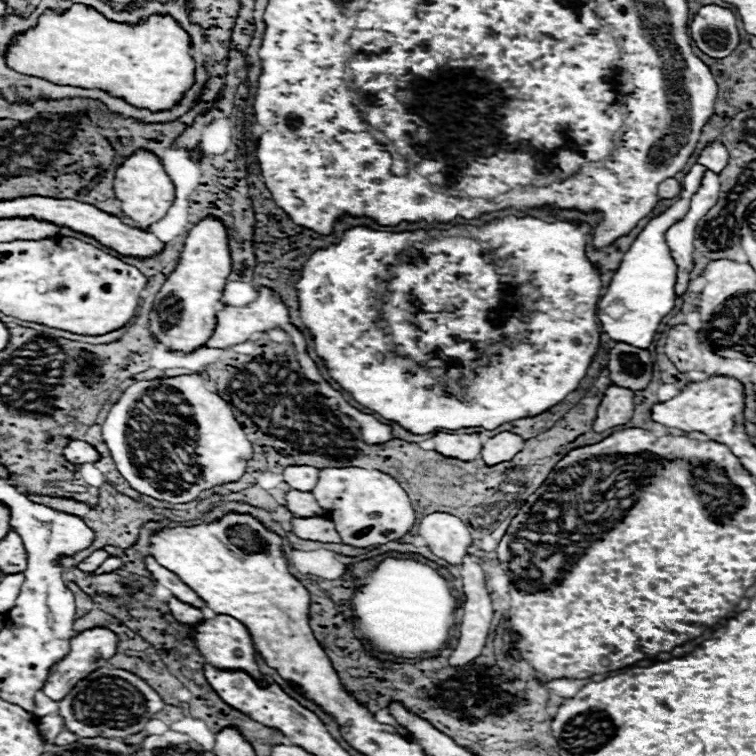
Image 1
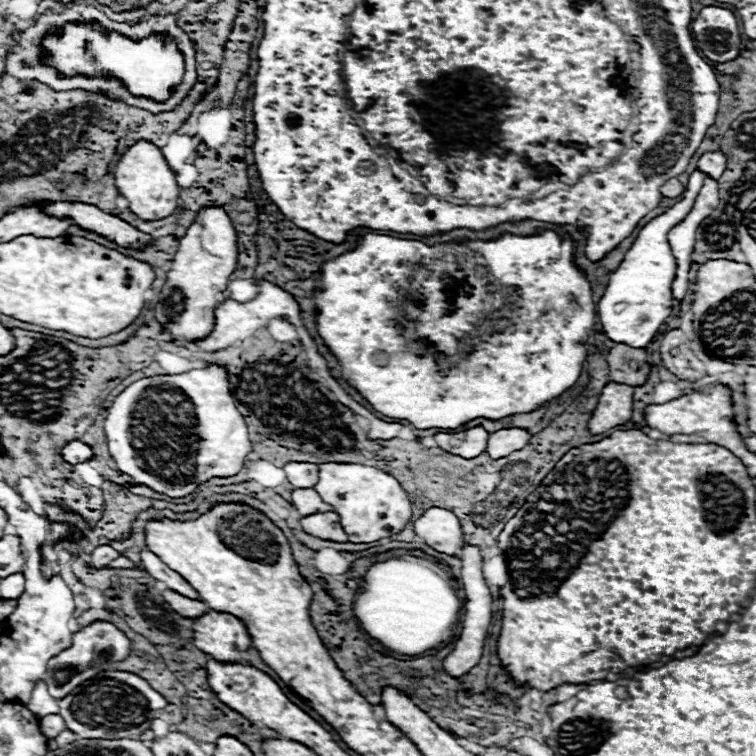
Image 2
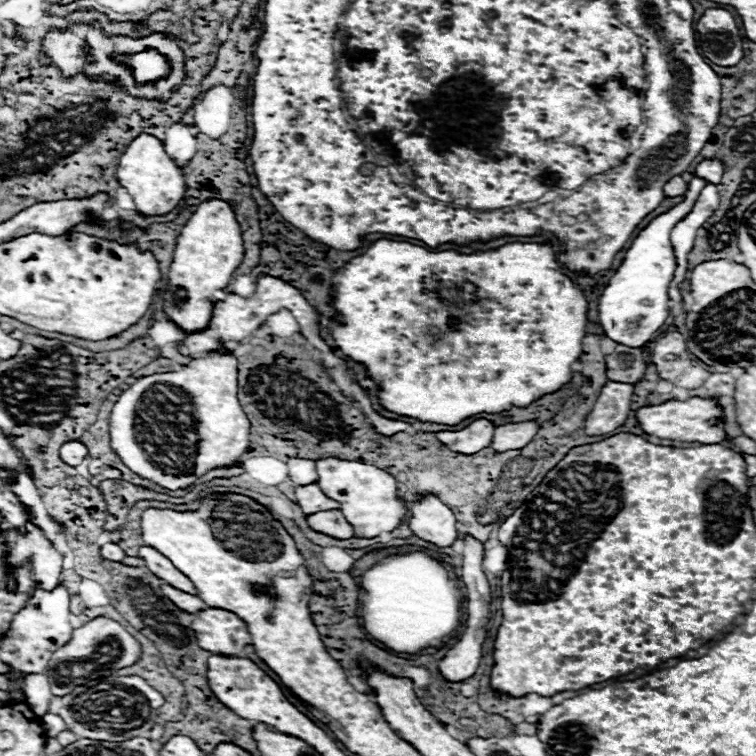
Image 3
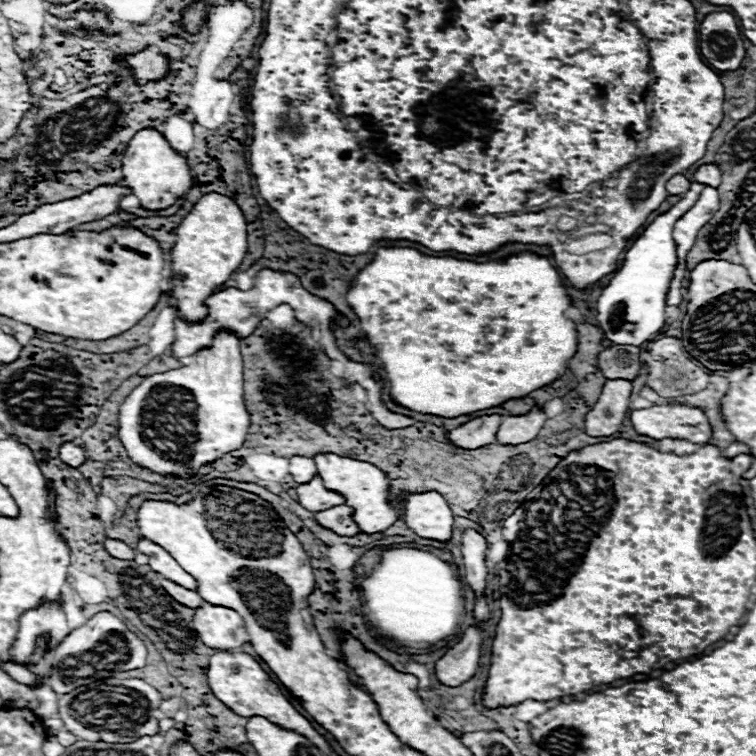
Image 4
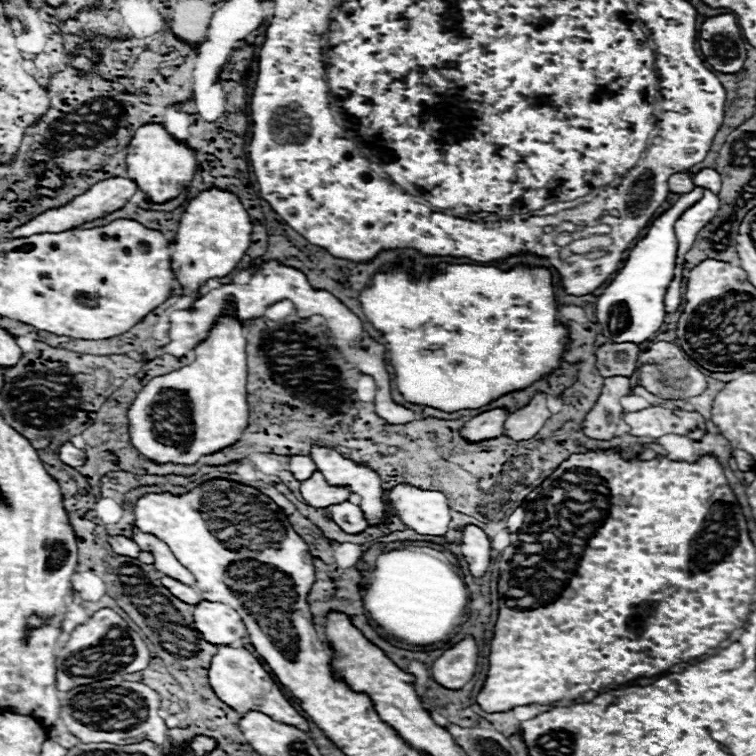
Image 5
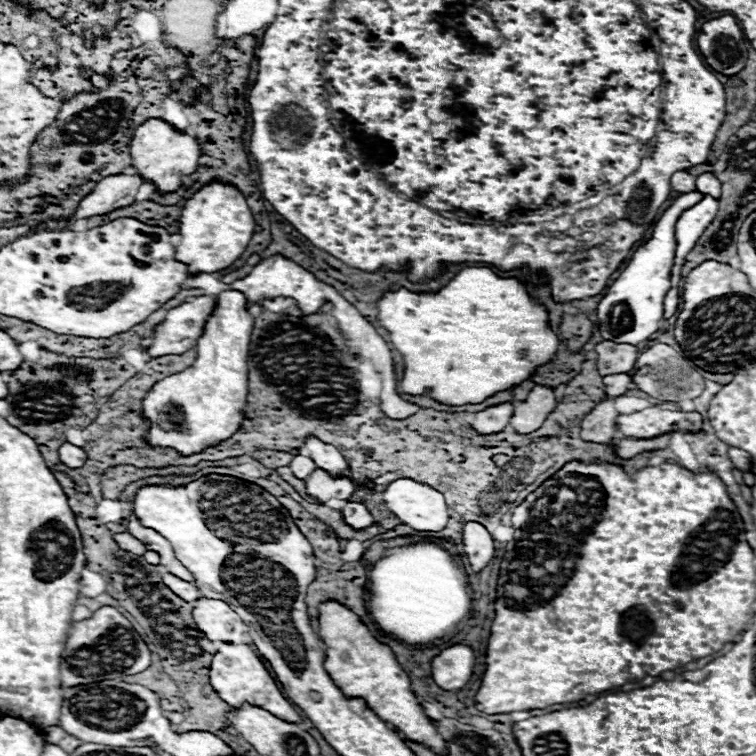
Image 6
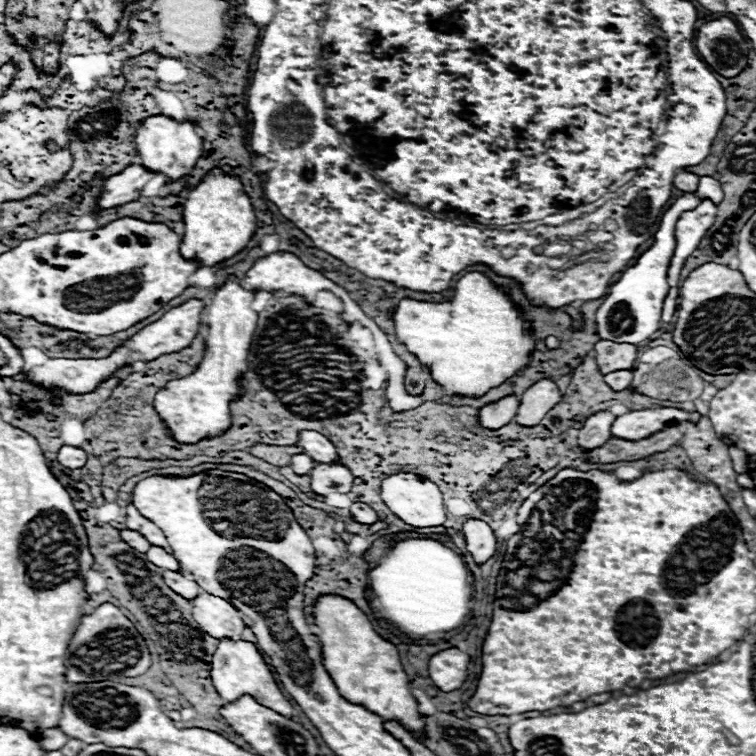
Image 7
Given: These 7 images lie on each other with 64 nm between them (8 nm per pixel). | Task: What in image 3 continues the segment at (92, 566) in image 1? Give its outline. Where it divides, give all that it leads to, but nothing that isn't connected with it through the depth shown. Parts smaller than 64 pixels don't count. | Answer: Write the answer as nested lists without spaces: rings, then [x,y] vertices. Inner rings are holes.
[[[112,542],[104,544],[104,546],[100,548],[100,554],[102,554],[104,560],[110,560],[110,562],[120,562],[120,560],[126,556],[126,554],[122,552],[122,548],[116,546],[116,544],[112,544]]]

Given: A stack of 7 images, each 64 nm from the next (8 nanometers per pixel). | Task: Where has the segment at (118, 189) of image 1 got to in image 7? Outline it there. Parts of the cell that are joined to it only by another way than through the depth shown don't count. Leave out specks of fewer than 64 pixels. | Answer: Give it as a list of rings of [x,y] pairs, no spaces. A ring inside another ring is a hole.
[[[152,116],[142,122],[136,130],[136,148],[140,156],[140,164],[152,172],[164,174],[164,178],[178,180],[194,170],[198,158],[202,156],[202,138],[196,134],[194,124],[190,122],[176,122],[168,116]]]

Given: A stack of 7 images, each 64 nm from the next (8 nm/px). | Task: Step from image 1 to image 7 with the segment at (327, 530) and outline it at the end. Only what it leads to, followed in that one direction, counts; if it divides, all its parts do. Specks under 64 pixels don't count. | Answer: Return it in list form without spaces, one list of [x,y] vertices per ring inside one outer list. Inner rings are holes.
[[[354,502],[350,506],[350,516],[356,522],[360,522],[360,524],[374,524],[374,522],[378,522],[376,512],[368,504],[364,504],[364,502]]]

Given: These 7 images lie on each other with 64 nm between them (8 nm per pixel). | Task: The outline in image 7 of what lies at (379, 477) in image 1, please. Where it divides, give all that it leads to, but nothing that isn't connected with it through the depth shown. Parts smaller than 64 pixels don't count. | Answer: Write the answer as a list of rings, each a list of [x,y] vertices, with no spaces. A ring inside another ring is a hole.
[[[304,430],[300,432],[300,442],[304,448],[304,454],[308,454],[310,458],[314,458],[318,464],[320,462],[338,462],[338,452],[332,446],[330,440],[326,440],[322,434],[314,432],[314,430]]]

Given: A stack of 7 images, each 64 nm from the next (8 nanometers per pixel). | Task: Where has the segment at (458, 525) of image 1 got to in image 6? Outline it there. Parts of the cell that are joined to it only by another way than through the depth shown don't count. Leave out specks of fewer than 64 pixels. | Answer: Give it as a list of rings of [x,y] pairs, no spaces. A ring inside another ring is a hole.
[[[410,478],[394,480],[384,490],[384,504],[402,524],[418,532],[440,532],[448,524],[448,506],[444,496]]]

